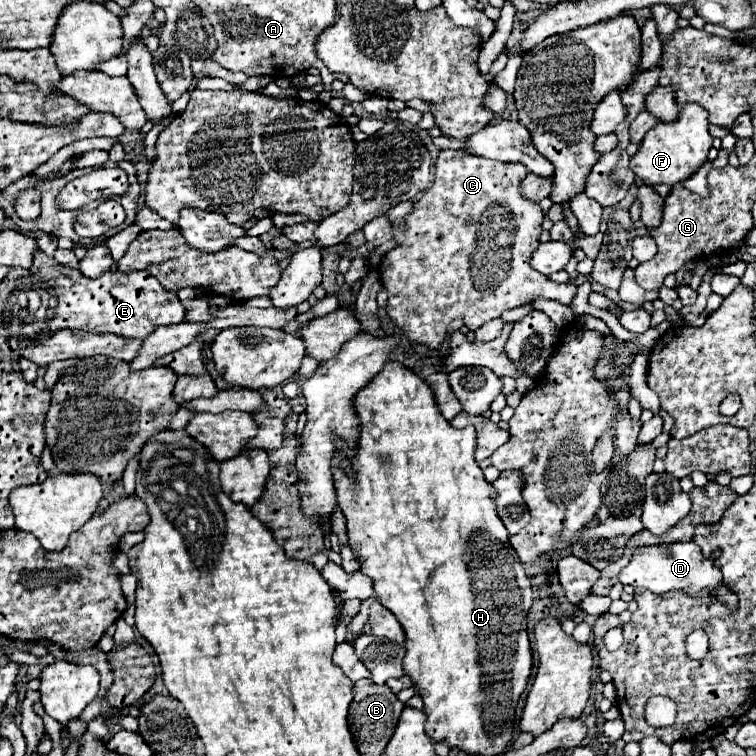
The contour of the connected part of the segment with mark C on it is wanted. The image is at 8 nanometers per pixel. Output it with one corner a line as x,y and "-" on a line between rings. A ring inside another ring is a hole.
441,150
439,152
439,158
435,162
435,180
433,180
433,186
419,198
413,202
413,210
411,214
407,214
403,218
403,226
393,226
391,232
393,232
393,240
395,240
395,248
391,248
383,258
381,258
381,264
379,264
379,276
381,276
381,284
385,286
385,290
389,292
389,300
387,300
387,314
393,318
393,322
405,330
405,336
409,338
409,342
419,342
419,344
425,344
427,348
435,350
443,344
445,336
447,336
447,326
455,320
455,318
461,318
465,328
467,330
477,330
479,326
483,326
485,322
489,320
495,320
499,318
505,310
511,310
511,308
517,308
517,306
523,306
535,298
549,298
549,300
557,300
561,304
571,304
573,296
577,294
577,288
571,284
571,282
553,282
549,280
545,274
537,272
531,264
529,264
529,256
535,252
535,248
539,248
539,234
541,234
541,222
543,222
543,212
539,208
539,204
535,202
529,202
525,200
521,194
519,194
519,182
525,178
527,174
527,168
523,164
505,164
505,162
497,162
497,160
489,160
489,158
483,158
483,156
469,156
469,152
463,152
463,150

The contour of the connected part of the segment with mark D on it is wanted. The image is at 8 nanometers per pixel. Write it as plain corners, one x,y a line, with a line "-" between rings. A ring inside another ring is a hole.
675,542
675,544
659,544
659,546
645,546
635,550
631,562
621,572
621,584
633,588
647,588
651,592
663,594
671,590
679,590
687,596
695,596
703,590
713,594
717,602
721,602
729,612
737,612
737,594
725,586
721,580
721,570
713,564
713,560
705,558
701,548
695,542

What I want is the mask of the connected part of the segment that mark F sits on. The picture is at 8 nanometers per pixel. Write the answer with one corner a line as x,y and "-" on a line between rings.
685,104
681,106
681,114
677,122
663,122
655,124
639,144
639,150
631,158
631,168
635,176
643,180
647,186
659,186
659,184
681,184
687,178
691,178
705,162
707,162
707,152
711,148
711,134
709,134
709,122
707,122
707,112
699,104

